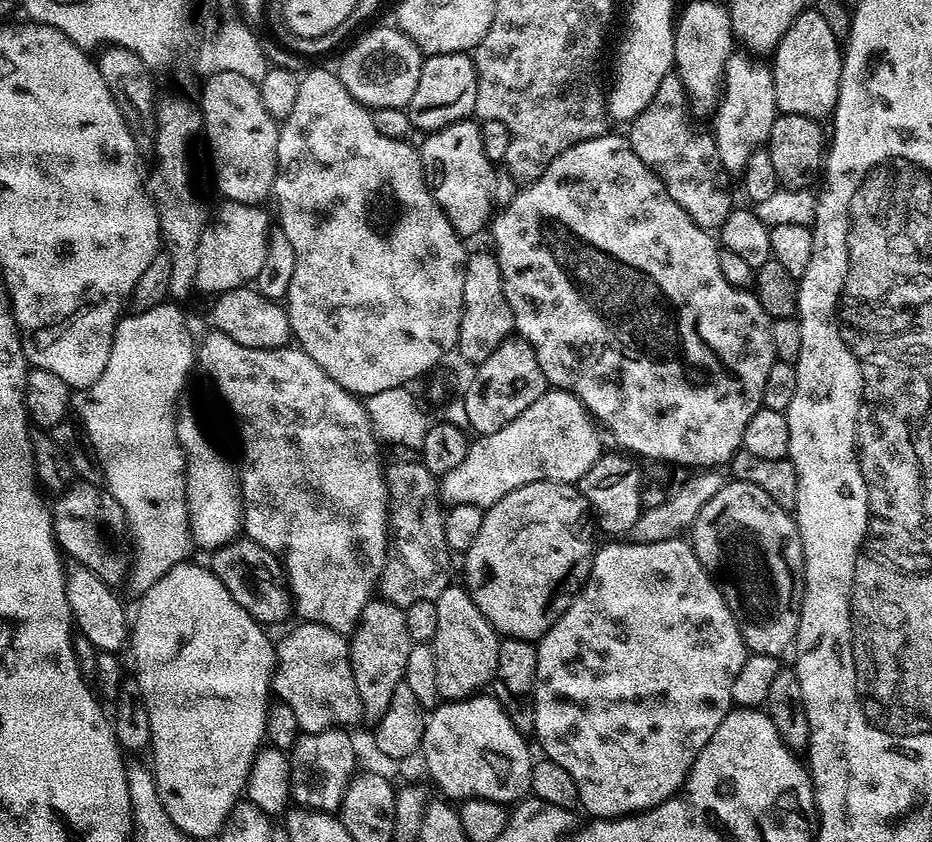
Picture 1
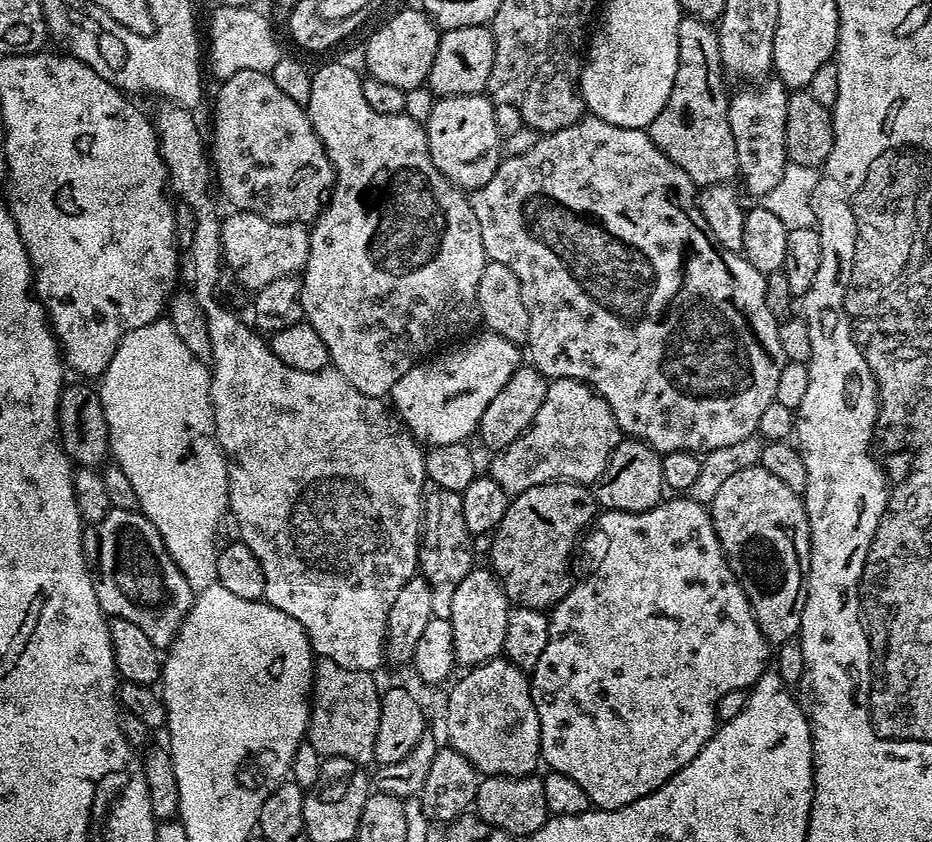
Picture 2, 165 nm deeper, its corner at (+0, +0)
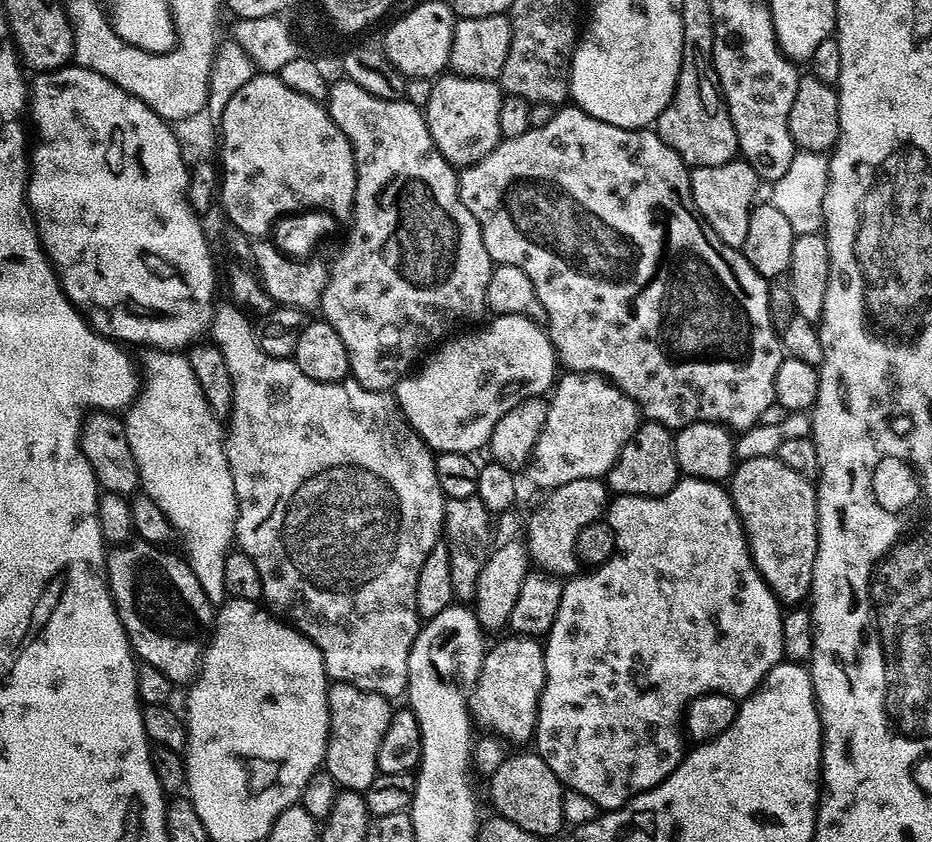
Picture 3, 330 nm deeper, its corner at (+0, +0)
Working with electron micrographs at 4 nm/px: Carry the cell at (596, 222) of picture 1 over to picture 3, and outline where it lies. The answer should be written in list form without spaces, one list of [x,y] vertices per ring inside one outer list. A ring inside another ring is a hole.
[[[564,106],[556,110],[553,117],[550,118],[550,122],[544,126],[529,128],[526,134],[518,134],[518,138],[501,139],[496,148],[490,150],[481,160],[467,165],[459,173],[458,179],[460,182],[460,201],[462,202],[462,206],[466,206],[466,210],[470,210],[470,214],[474,214],[474,218],[482,230],[482,242],[486,246],[486,254],[490,254],[490,258],[496,264],[513,264],[514,266],[518,266],[518,270],[522,270],[522,274],[526,274],[526,278],[530,278],[530,282],[534,282],[534,294],[538,294],[538,299],[542,301],[542,306],[546,310],[546,318],[548,319],[546,331],[548,337],[552,339],[552,345],[556,347],[557,361],[565,369],[578,373],[595,372],[607,378],[617,388],[621,388],[636,403],[636,407],[640,409],[641,413],[649,421],[664,424],[667,428],[673,430],[682,429],[696,421],[717,421],[729,429],[743,430],[752,427],[753,424],[759,424],[762,414],[766,411],[766,406],[776,403],[774,374],[778,374],[778,366],[784,361],[786,353],[782,347],[781,337],[774,331],[770,322],[768,280],[756,273],[754,266],[750,266],[750,262],[745,258],[741,249],[726,246],[726,242],[722,242],[722,238],[718,238],[718,234],[714,234],[714,230],[710,230],[710,226],[701,218],[699,210],[696,209],[692,201],[692,178],[689,165],[685,164],[684,159],[670,146],[666,146],[666,142],[662,142],[662,138],[657,136],[655,131],[648,128],[610,126],[606,122],[602,122],[598,118],[586,114],[581,108]]]

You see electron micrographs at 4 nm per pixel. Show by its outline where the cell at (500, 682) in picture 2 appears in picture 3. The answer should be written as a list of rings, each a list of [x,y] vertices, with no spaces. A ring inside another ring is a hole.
[[[508,634],[505,640],[500,640],[496,645],[489,647],[484,653],[482,666],[475,673],[476,689],[470,695],[470,712],[475,723],[480,724],[481,729],[489,733],[497,734],[505,741],[513,740],[516,746],[524,744],[533,739],[536,731],[536,711],[540,705],[540,692],[544,689],[544,644],[537,637],[525,634]]]

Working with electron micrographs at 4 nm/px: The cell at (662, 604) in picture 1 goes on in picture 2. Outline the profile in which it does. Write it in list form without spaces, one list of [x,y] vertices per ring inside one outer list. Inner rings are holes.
[[[691,498],[670,499],[674,500],[665,499],[645,512],[604,510],[599,513],[600,532],[608,543],[604,548],[604,557],[593,570],[592,576],[586,577],[581,584],[580,581],[573,583],[571,590],[551,609],[548,622],[550,642],[546,642],[542,658],[538,658],[536,668],[530,673],[532,701],[540,723],[540,754],[543,763],[548,763],[547,767],[553,772],[561,772],[574,778],[574,782],[578,782],[578,786],[586,790],[593,805],[600,810],[633,804],[638,798],[658,790],[678,770],[686,767],[716,731],[716,707],[720,699],[731,692],[751,689],[770,664],[770,645],[750,610],[750,602],[742,586],[734,578],[726,562],[712,525],[711,511]]]

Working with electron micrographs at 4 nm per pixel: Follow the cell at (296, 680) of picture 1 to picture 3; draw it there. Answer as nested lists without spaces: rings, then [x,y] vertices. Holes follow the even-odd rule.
[[[353,684],[328,685],[328,745],[322,765],[334,782],[349,792],[364,793],[378,775],[378,746],[390,726],[394,711],[389,697],[362,690]]]

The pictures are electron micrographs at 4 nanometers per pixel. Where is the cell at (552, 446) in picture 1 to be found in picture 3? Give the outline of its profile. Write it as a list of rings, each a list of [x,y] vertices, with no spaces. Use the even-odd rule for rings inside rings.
[[[565,371],[551,389],[546,426],[538,434],[526,473],[543,490],[566,486],[578,478],[607,477],[622,446],[641,423],[636,403],[605,377],[595,372]]]

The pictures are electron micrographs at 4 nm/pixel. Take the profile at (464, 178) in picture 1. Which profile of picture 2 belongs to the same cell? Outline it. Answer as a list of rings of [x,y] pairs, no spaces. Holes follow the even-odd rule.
[[[487,95],[441,96],[435,101],[430,118],[423,125],[428,153],[442,175],[461,190],[475,190],[490,182],[499,166],[502,137],[494,126],[496,104]]]

